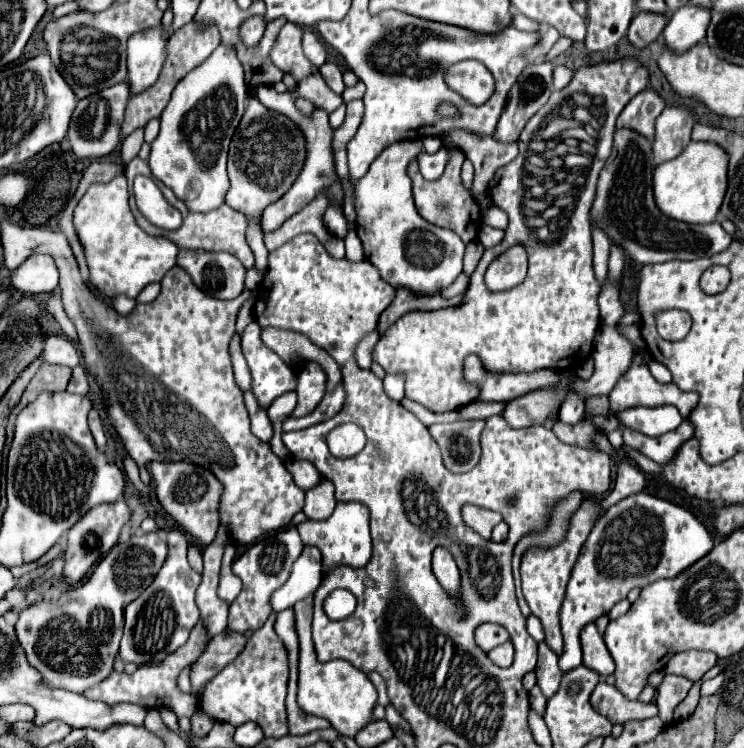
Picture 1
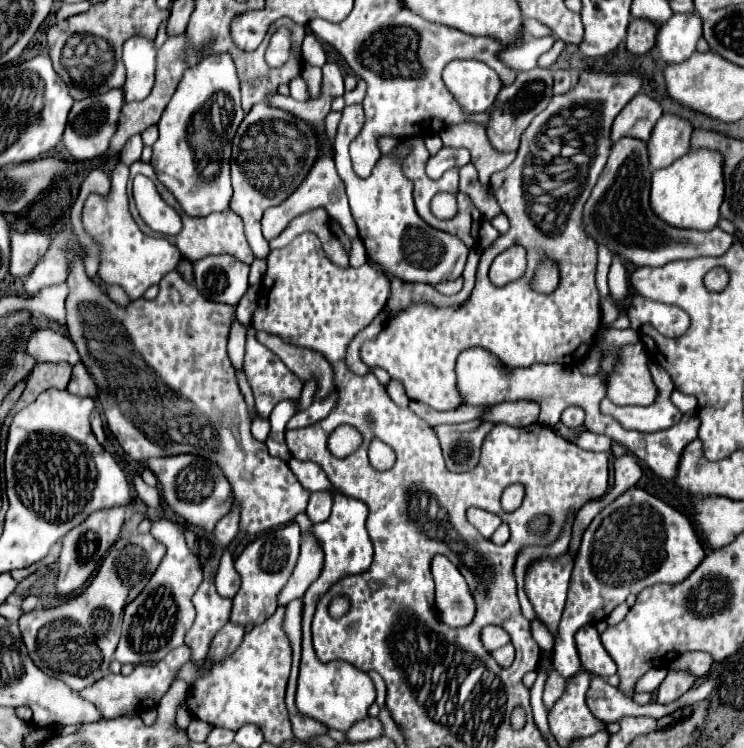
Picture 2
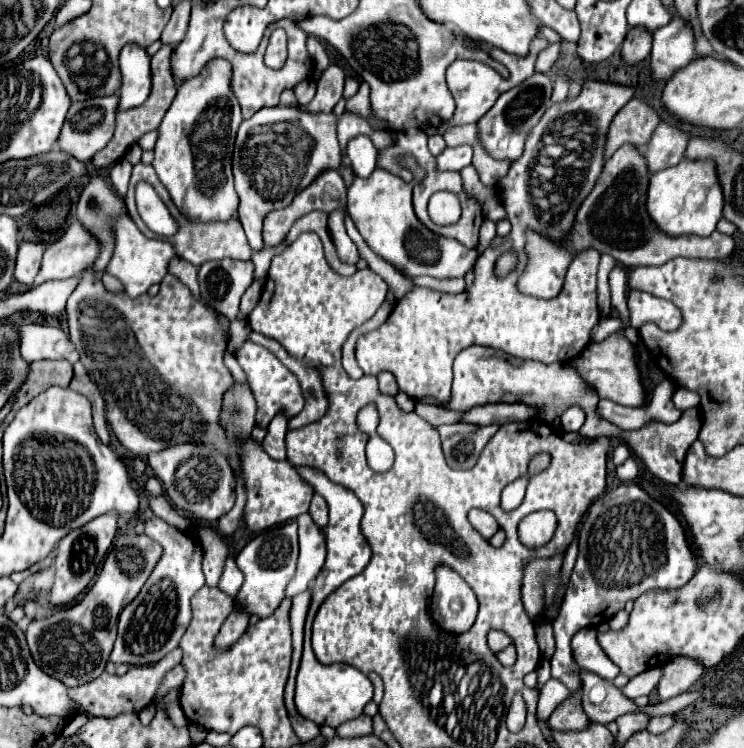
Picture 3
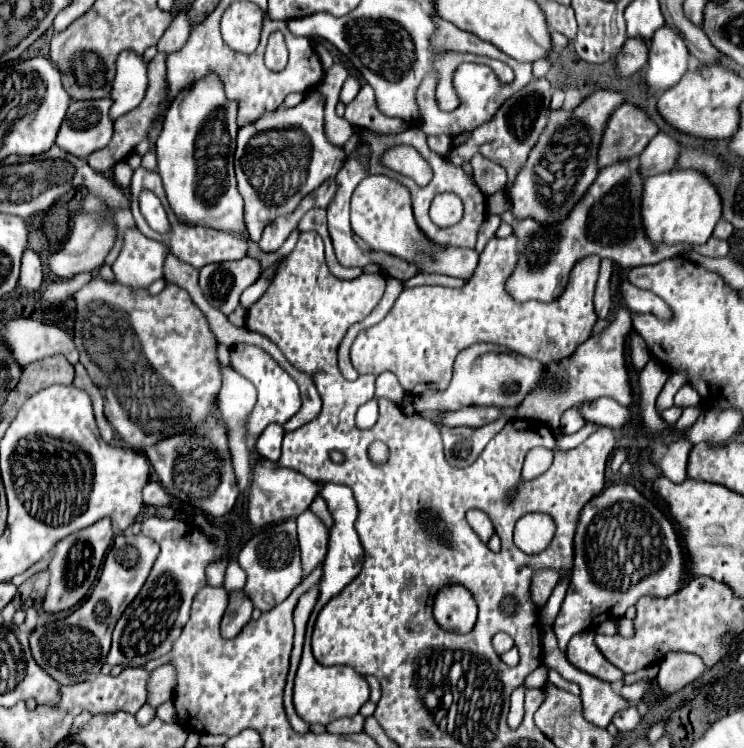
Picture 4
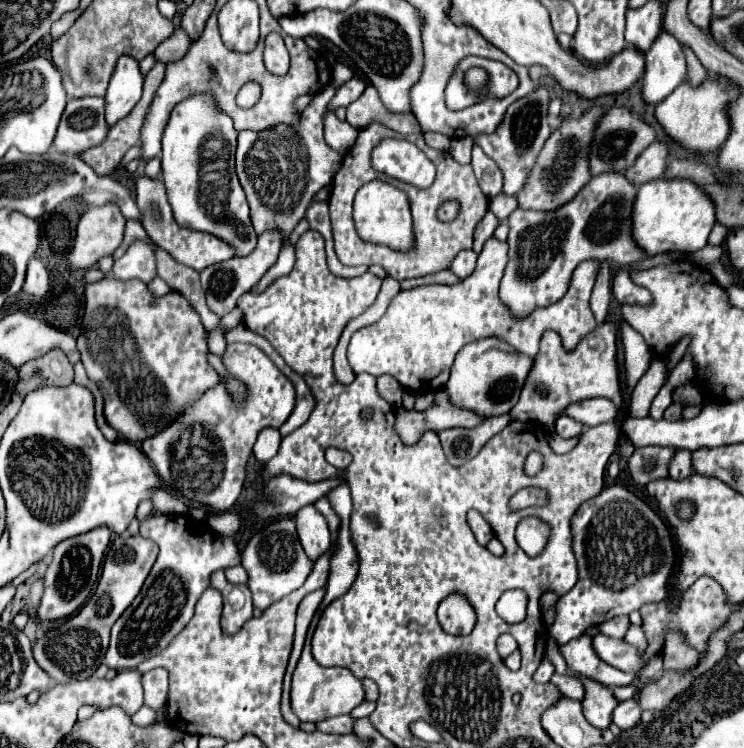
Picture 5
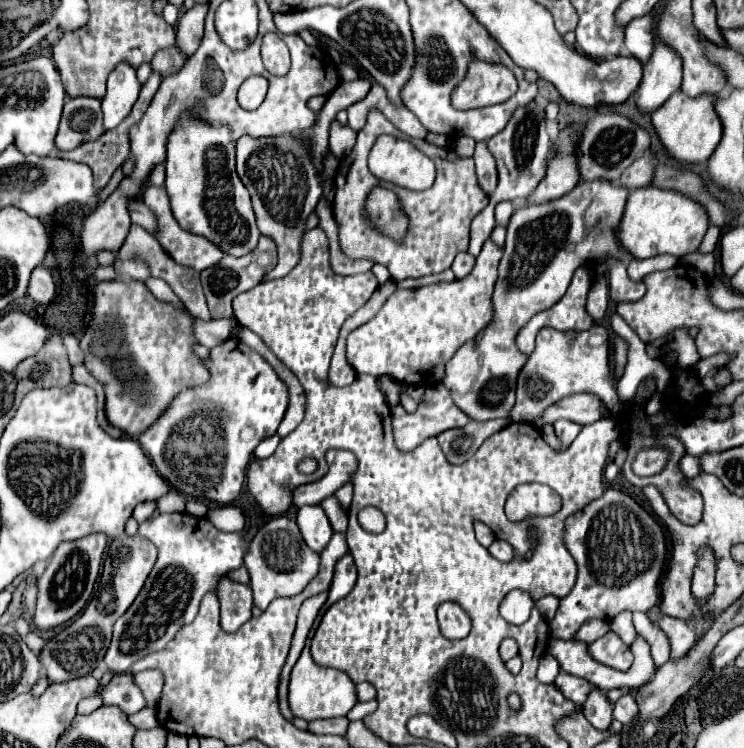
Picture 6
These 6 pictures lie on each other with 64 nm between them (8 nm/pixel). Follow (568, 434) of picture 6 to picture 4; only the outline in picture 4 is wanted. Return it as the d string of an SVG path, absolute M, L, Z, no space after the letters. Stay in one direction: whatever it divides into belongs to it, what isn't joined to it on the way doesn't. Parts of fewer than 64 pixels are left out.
M570 408L570 410L564 412L564 416L562 416L562 420L560 420L560 432L562 432L562 434L574 434L574 432L578 432L584 424L586 424L586 422L584 422L584 418L580 416L580 412L578 412L576 408Z

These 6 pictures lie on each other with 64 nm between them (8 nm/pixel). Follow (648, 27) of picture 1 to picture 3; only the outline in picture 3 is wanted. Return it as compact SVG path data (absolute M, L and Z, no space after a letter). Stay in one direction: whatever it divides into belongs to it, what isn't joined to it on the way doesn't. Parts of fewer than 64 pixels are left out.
M632 28L624 40L622 50L620 50L624 64L632 66L632 64L646 60L650 56L650 48L652 48L652 34L648 30Z

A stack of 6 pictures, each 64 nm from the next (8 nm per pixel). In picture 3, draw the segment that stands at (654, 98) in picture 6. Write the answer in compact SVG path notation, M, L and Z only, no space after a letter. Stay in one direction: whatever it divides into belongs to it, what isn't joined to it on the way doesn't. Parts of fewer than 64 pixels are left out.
M674 18L652 34L652 78L668 82L680 68L694 60L694 34L684 18Z

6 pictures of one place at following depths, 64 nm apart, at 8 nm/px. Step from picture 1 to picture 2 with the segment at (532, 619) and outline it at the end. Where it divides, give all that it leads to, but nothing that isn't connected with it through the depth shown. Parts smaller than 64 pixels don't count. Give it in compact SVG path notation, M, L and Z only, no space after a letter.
M534 620L534 622L532 622L532 636L534 636L534 640L538 642L538 646L540 646L544 652L552 652L554 636L552 636L552 632L550 632L540 620Z

